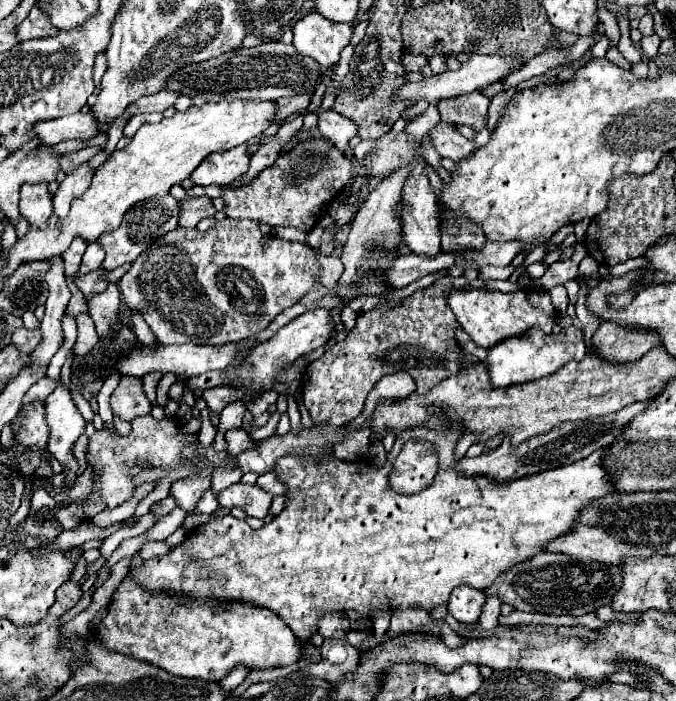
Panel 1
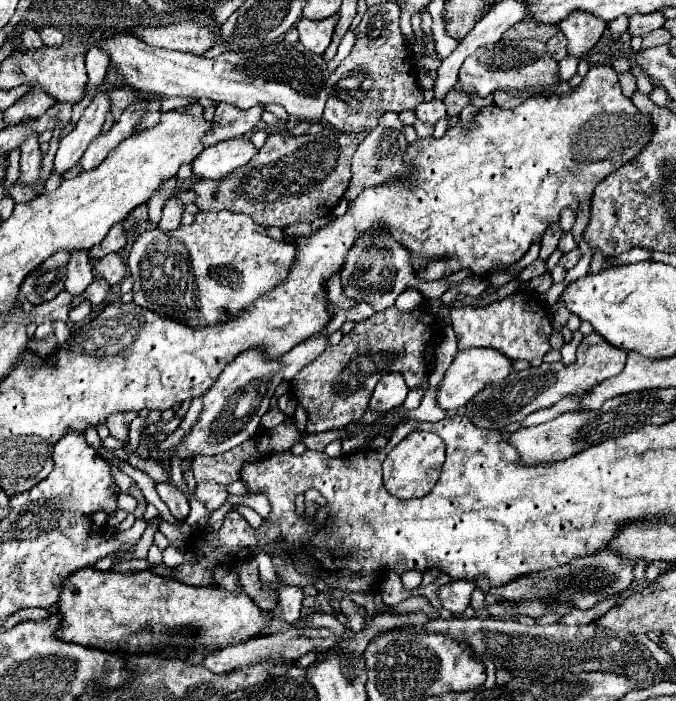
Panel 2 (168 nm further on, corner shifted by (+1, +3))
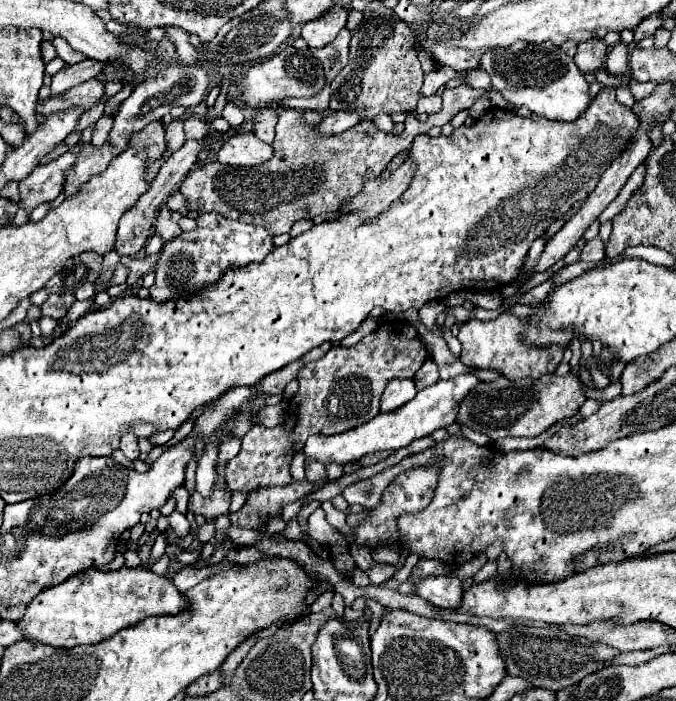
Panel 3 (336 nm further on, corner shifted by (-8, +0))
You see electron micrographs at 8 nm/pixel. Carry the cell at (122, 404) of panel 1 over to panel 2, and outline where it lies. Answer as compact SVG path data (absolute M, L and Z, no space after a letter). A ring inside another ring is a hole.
M119 412L115 416L111 416L111 420L107 420L107 428L111 432L113 438L127 442L129 440L129 424L137 418L137 412Z

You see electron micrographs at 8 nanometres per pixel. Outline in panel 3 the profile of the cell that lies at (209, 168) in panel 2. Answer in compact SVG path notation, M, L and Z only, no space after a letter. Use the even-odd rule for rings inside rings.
M236 133L228 141L224 141L218 151L218 161L222 165L260 165L272 157L272 145L260 141L254 133Z

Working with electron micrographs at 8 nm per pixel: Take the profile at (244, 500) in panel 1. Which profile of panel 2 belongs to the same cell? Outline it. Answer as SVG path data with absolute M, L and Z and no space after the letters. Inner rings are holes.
M199 482L195 486L195 498L205 504L207 510L217 510L225 504L227 500L227 488L217 482Z

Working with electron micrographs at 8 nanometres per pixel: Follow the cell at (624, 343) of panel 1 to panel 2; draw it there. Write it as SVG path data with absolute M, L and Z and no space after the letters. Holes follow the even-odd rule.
M591 332L579 344L577 360L571 366L559 366L559 362L555 362L551 366L541 364L539 368L511 372L511 376L507 376L503 382L489 384L483 390L479 390L465 406L465 416L479 428L503 430L505 426L513 422L523 422L531 412L557 404L567 394L581 396L583 392L585 394L591 392L593 386L619 374L623 370L625 358L627 358L627 352L607 344L607 340L603 340L603 336L599 336L597 332Z

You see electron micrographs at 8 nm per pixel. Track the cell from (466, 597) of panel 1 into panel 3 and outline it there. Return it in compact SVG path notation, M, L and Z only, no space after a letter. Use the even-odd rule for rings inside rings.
M444 575L444 577L428 577L420 581L416 585L416 593L436 607L458 609L464 597L464 587L458 577Z

